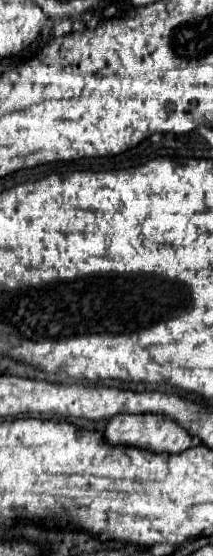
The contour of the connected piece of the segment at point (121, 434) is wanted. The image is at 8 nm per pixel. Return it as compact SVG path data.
M115 415L107 421L105 437L115 445L133 445L149 451L181 453L191 447L193 437L167 415Z

